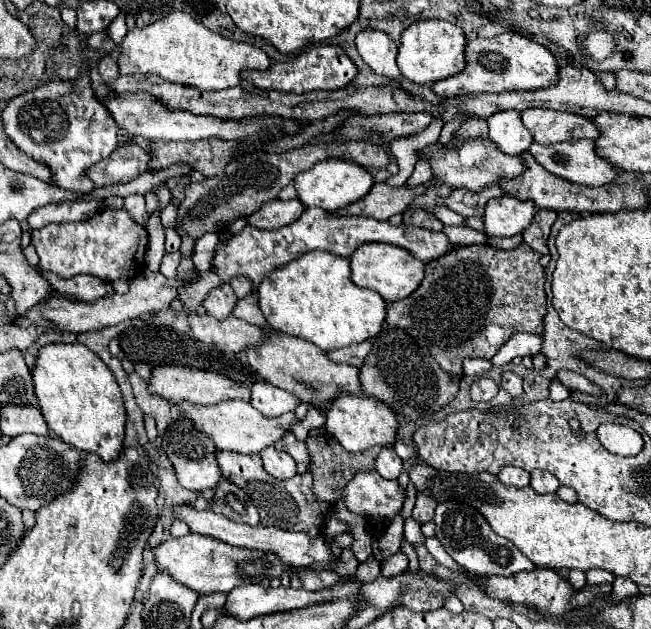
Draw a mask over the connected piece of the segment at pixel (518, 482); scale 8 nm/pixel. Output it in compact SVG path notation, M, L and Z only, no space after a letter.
M503 466L501 472L497 474L497 478L507 486L515 486L515 488L529 486L529 472L521 470L517 466Z

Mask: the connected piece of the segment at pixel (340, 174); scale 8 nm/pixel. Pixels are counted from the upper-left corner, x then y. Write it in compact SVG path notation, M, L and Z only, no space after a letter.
M323 160L315 164L311 170L301 172L295 176L295 188L299 194L299 200L309 208L317 206L325 212L337 212L369 194L373 186L373 176L359 164L347 162L347 160Z

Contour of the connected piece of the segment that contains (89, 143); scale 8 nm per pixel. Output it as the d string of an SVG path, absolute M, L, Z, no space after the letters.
M81 74L71 84L53 80L11 98L1 112L1 120L5 134L13 140L13 144L17 144L17 148L21 148L27 156L33 156L39 164L51 168L53 186L69 192L93 192L95 184L85 172L91 164L107 158L119 146L119 126L113 116L109 116L109 110L95 98L91 78L87 74Z

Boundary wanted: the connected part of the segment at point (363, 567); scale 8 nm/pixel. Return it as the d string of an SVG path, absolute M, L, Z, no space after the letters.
M369 556L367 562L363 562L363 564L357 566L357 572L355 572L353 576L357 576L357 580L371 582L371 580L375 580L375 578L379 576L379 572L381 572L381 564L379 564L379 560L375 560L373 556Z

